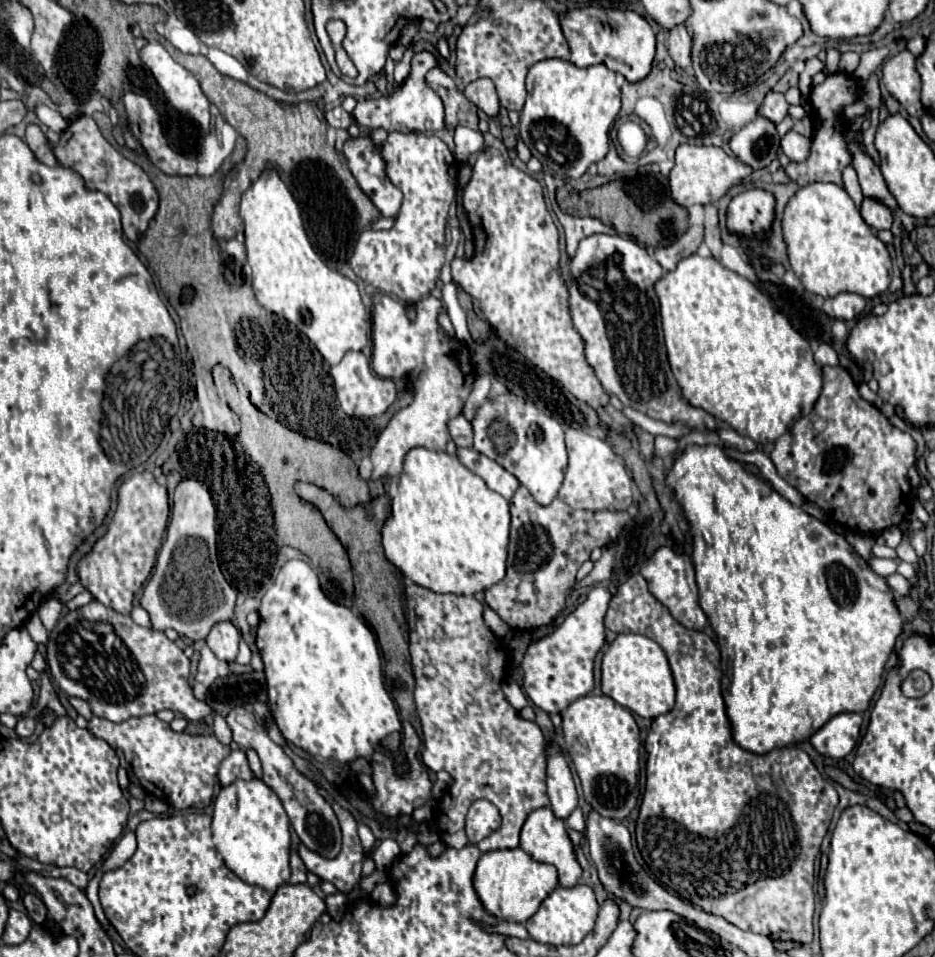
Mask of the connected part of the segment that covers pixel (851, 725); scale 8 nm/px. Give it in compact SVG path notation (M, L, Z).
M841 713L835 715L825 727L821 727L813 737L811 743L813 747L831 759L841 759L849 755L859 739L859 729L861 729L861 715L859 713Z

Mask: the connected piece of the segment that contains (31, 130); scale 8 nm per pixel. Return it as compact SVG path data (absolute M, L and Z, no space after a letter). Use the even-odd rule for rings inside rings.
M29 125L29 127L27 127L25 141L27 141L27 145L31 147L31 151L35 153L35 157L37 157L41 163L45 163L45 165L49 165L49 167L55 167L55 165L57 165L57 157L55 157L55 153L53 153L53 147L51 147L51 143L47 141L47 137L43 135L43 131L41 131L37 125Z

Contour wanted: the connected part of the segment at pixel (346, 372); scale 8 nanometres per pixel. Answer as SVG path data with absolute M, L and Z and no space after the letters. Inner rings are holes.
M349 351L339 365L335 365L331 369L331 377L335 381L335 391L337 391L337 399L341 409L351 415L351 417L375 417L381 415L393 401L397 395L395 383L391 379L381 379L373 373L369 359L363 353L357 351Z

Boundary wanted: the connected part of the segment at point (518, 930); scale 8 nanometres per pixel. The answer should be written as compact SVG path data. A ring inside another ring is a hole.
M499 921L495 927L485 927L487 931L497 931L503 933L507 937L519 937L519 939L527 939L529 933L521 923L511 923L511 921Z

